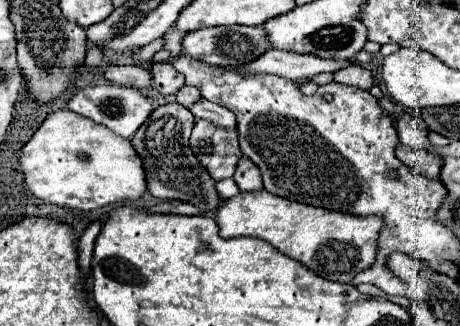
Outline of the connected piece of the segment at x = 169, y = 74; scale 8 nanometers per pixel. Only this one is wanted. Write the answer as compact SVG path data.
M153 62L149 70L153 76L151 84L159 94L175 94L181 86L185 86L185 78L169 62Z

